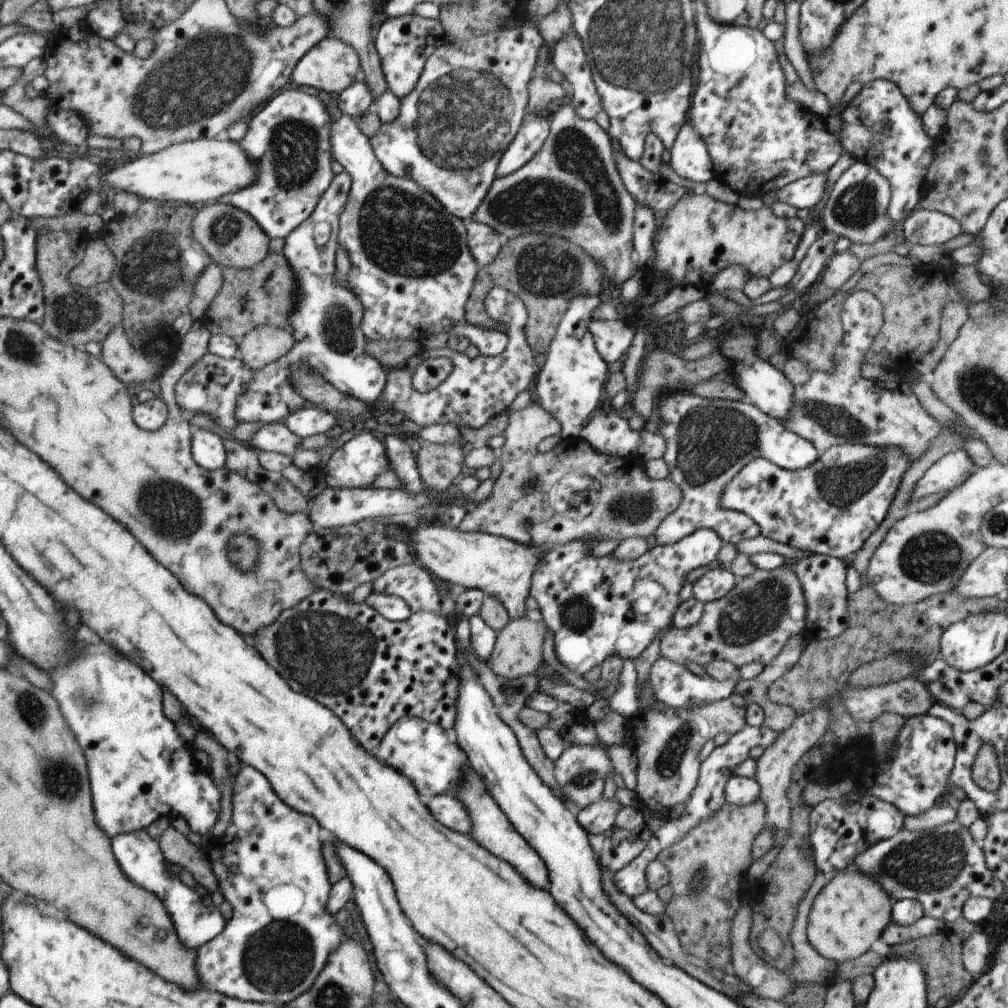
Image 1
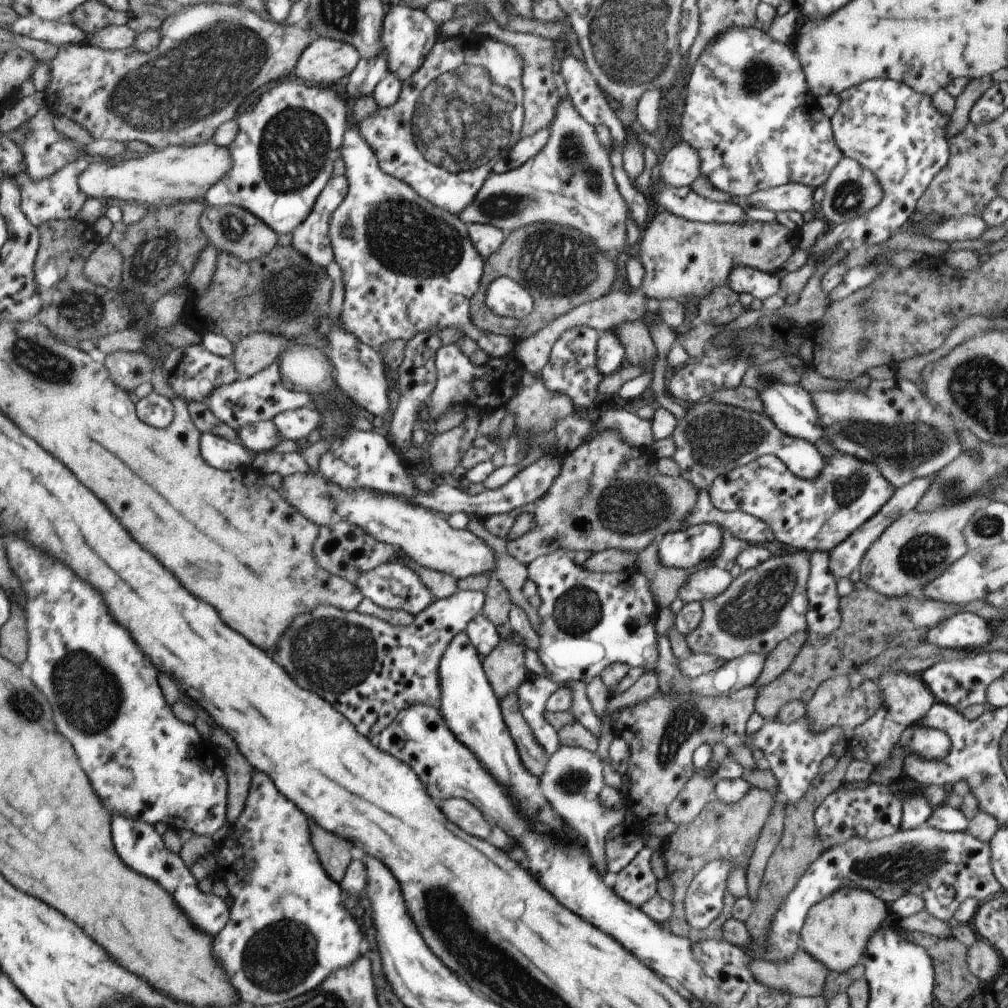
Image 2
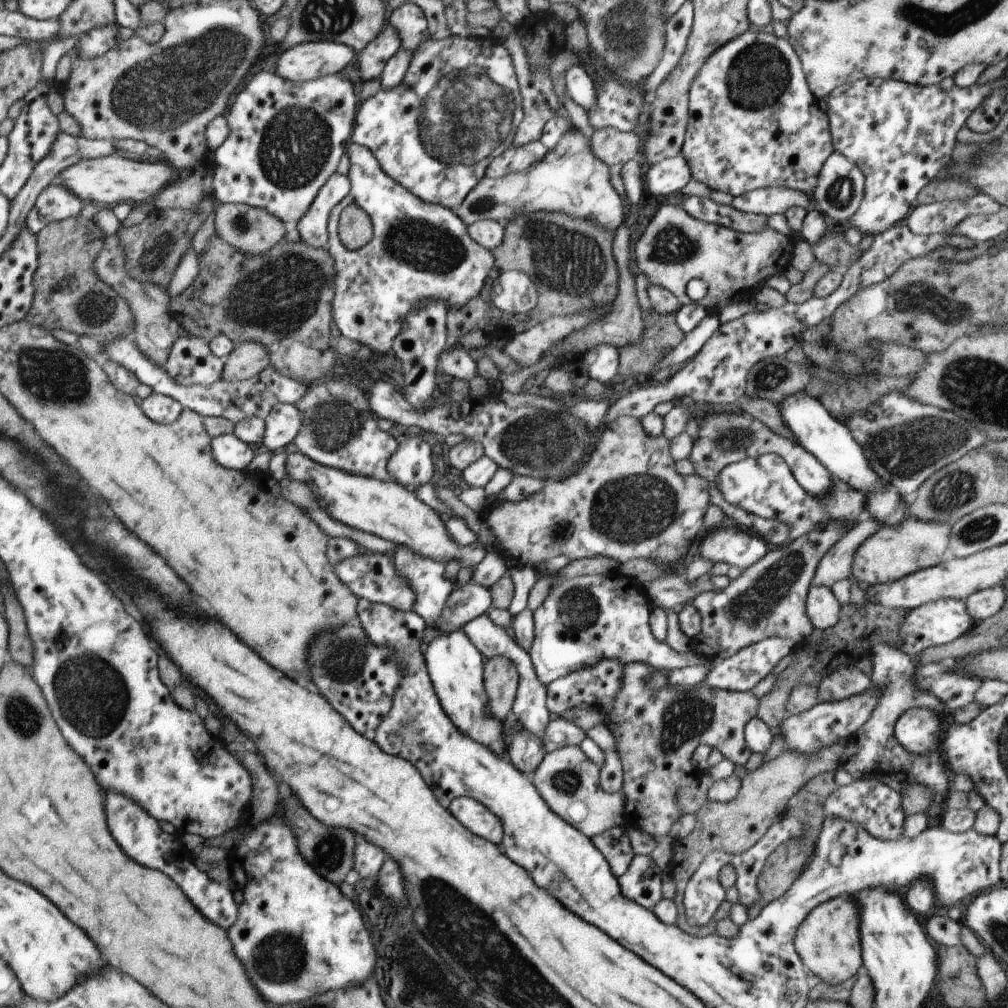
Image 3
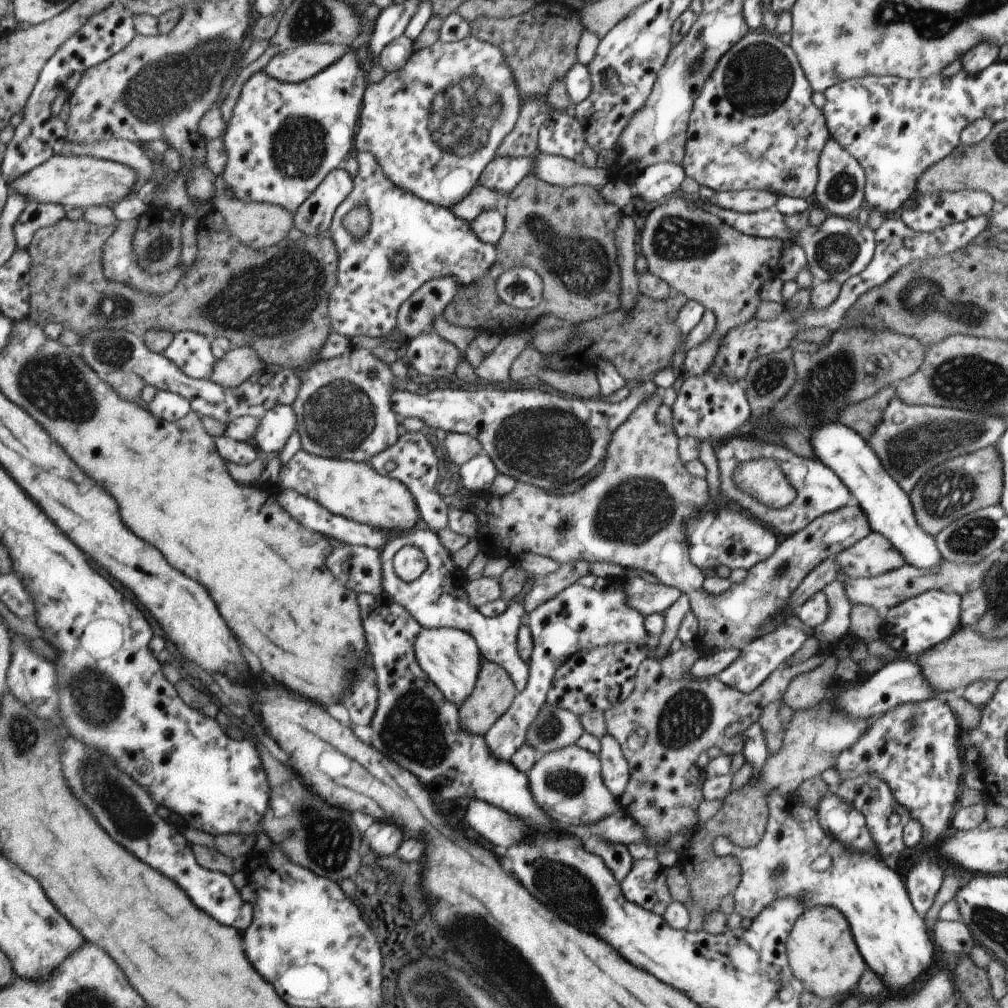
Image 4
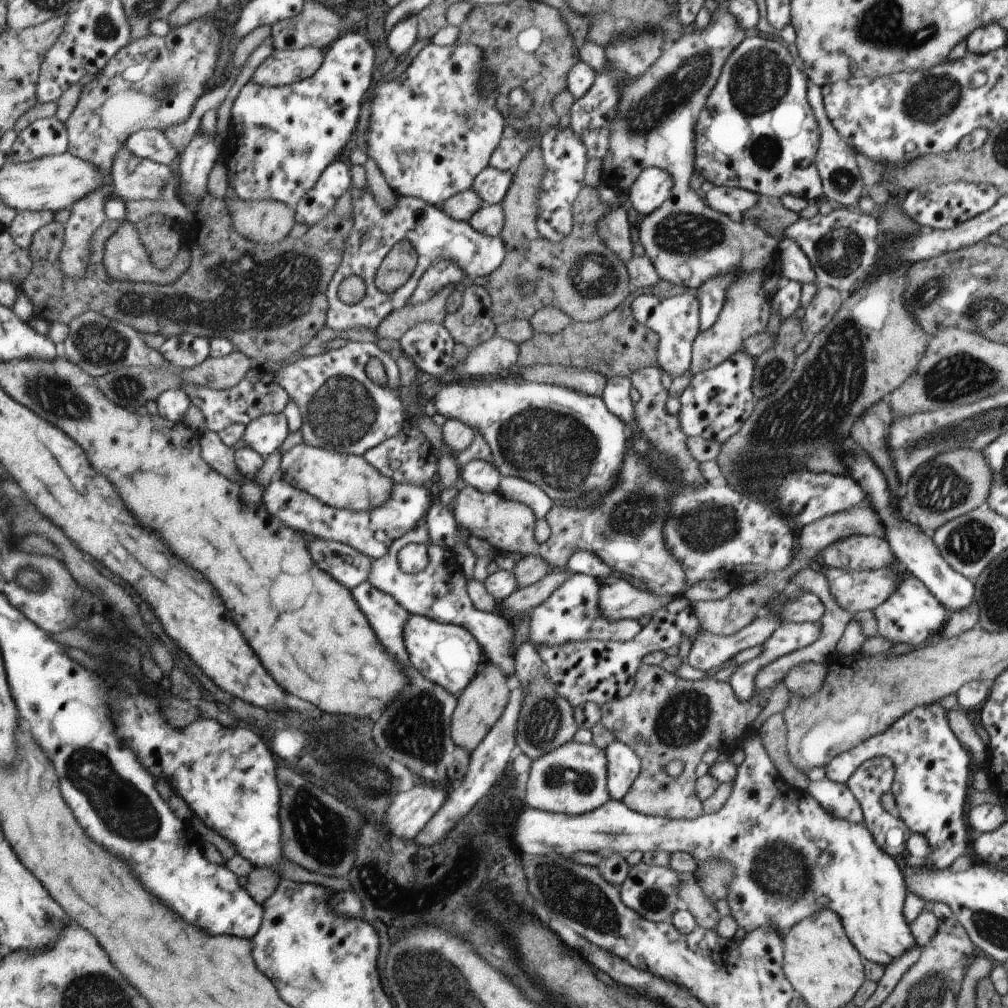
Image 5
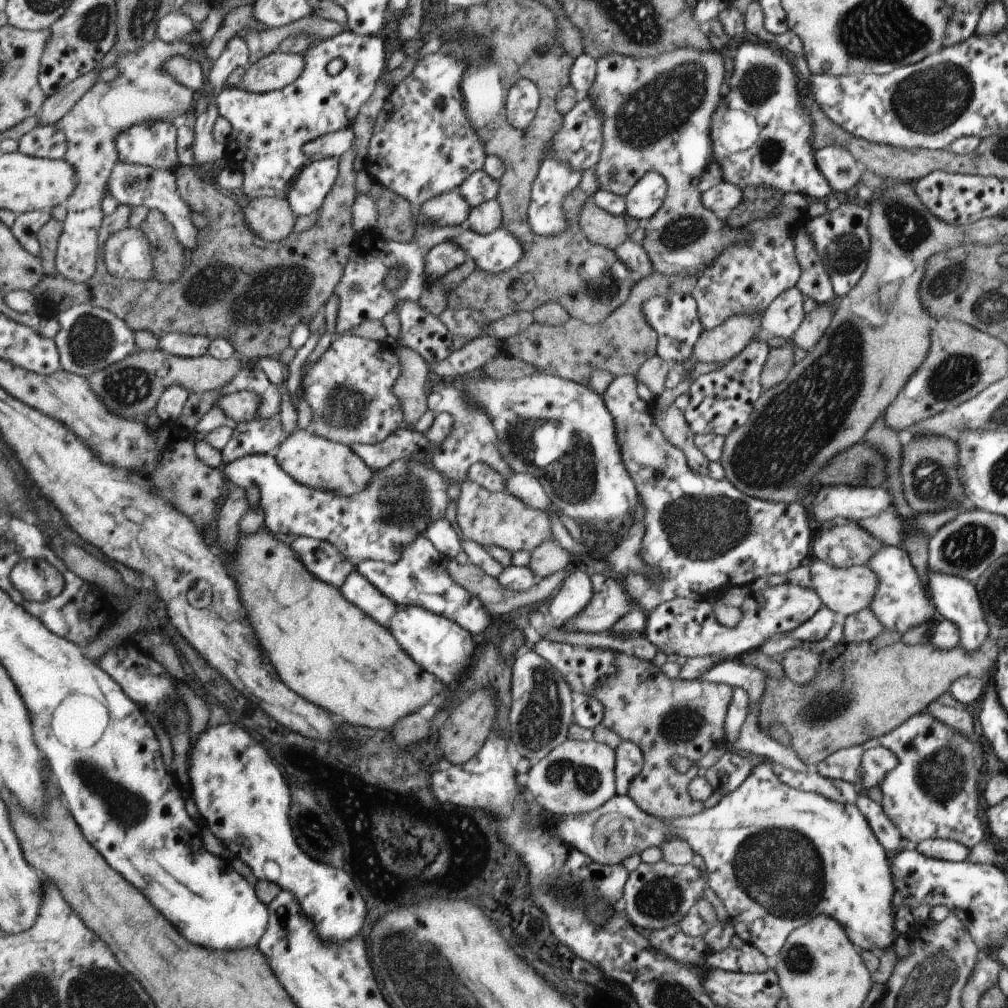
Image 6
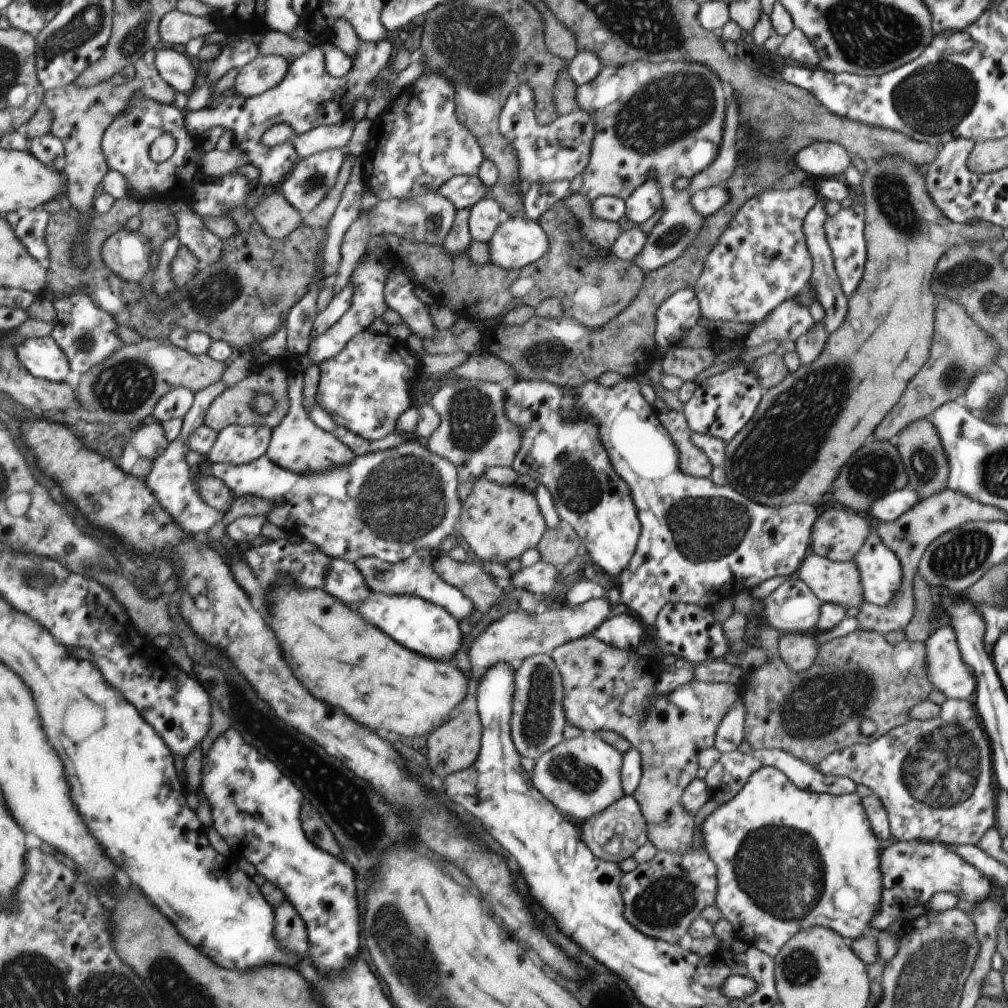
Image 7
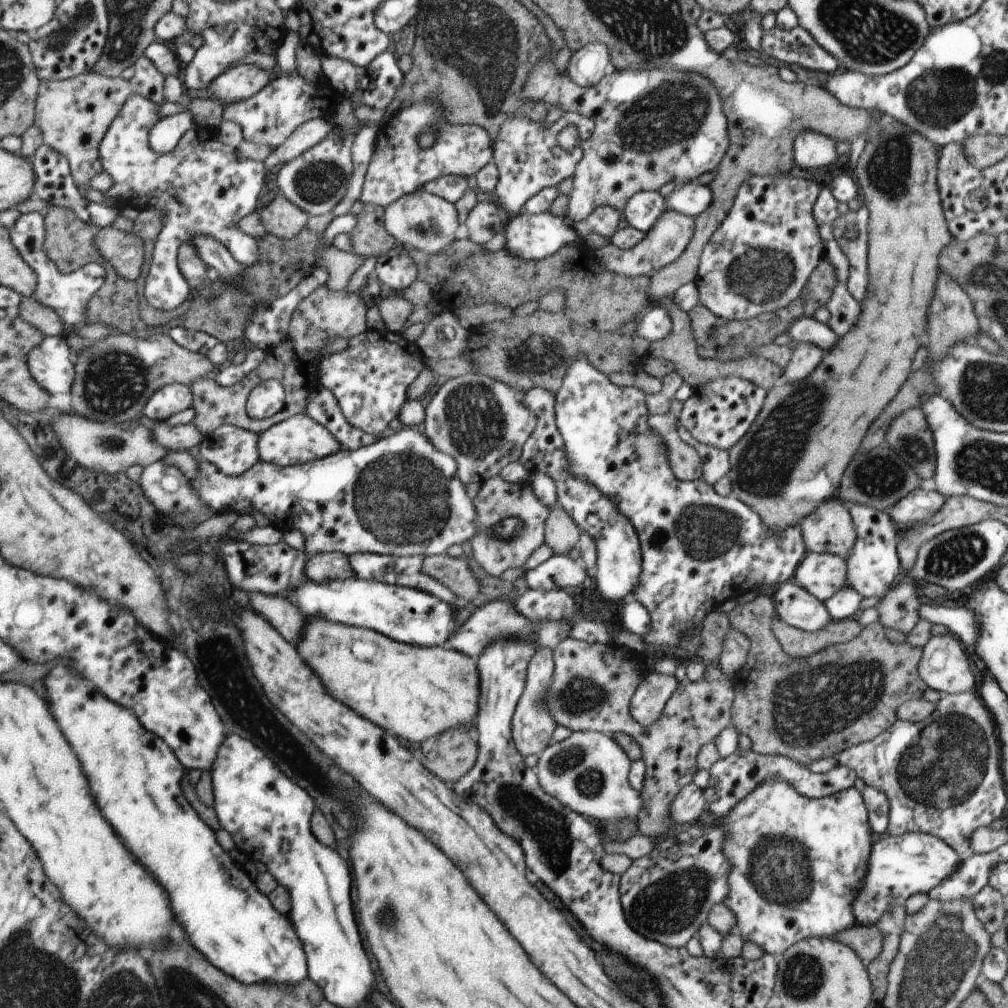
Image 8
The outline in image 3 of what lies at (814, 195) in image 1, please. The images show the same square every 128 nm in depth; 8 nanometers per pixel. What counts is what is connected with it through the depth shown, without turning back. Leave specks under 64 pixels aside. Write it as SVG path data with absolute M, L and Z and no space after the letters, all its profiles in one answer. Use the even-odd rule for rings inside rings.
M765 187L749 191L733 197L730 204L735 210L768 217L784 214L791 207L799 207L806 211L809 198L804 192L787 187Z

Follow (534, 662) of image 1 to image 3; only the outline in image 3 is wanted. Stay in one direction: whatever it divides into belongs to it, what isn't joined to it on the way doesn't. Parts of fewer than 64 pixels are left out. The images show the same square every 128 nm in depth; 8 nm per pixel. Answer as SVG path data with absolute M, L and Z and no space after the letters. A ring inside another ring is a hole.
M504 656L487 659L484 668L484 685L488 704L484 711L503 721L513 710L514 696L518 688L518 672L513 661Z

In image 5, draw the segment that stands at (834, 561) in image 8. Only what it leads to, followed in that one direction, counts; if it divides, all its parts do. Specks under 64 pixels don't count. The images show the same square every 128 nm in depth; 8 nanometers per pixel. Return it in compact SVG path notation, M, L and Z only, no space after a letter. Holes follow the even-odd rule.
M833 567L821 568L827 579L828 589L836 603L843 607L851 616L856 612L872 611L890 598L902 580L899 569L883 567L874 571L850 571L834 569Z

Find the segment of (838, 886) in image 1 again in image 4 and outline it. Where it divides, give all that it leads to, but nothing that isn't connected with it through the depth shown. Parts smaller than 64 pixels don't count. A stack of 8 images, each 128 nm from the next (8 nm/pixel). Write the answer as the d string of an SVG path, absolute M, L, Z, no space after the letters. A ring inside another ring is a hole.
M812 906L805 910L798 916L786 946L792 973L804 982L805 989L821 998L845 996L865 970L846 917L834 906Z

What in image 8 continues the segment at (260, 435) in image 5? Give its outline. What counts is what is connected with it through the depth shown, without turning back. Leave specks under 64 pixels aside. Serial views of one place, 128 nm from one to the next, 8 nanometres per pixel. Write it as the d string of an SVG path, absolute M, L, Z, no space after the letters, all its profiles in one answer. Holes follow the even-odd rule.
M224 424L207 434L200 444L200 454L225 474L239 476L262 460L259 445L259 433Z

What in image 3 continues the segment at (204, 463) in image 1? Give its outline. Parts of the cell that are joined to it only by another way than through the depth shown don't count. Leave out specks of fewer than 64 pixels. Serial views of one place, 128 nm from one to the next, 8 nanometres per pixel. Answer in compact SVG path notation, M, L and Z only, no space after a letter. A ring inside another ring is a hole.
M235 434L215 437L211 444L214 459L225 468L238 471L247 471L259 450Z

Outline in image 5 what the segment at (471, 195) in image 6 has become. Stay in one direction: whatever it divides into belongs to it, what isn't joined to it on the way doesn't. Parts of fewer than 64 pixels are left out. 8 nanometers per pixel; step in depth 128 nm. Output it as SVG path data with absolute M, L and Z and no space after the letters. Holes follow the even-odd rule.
M487 166L474 180L470 189L485 205L500 203L510 185L512 172Z

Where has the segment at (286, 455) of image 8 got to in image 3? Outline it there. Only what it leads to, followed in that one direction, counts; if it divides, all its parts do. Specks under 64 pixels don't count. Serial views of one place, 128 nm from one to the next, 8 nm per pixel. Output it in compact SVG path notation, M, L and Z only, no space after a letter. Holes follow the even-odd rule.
M301 451L286 456L285 468L290 477L307 481L312 485L320 505L335 520L352 526L362 533L378 536L396 546L403 545L414 555L434 560L442 565L454 561L464 569L473 569L486 556L486 549L477 540L463 546L456 544L445 531L444 517L397 482L384 483L377 479L326 467Z

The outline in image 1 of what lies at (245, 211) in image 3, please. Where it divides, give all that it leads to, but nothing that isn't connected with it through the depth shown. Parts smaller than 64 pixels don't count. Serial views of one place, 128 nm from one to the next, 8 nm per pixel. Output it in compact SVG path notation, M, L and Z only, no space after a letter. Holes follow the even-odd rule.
M219 201L215 204L202 205L194 216L194 237L203 245L213 262L222 267L236 269L252 269L269 255L271 237L258 223L243 209L235 205L224 204Z

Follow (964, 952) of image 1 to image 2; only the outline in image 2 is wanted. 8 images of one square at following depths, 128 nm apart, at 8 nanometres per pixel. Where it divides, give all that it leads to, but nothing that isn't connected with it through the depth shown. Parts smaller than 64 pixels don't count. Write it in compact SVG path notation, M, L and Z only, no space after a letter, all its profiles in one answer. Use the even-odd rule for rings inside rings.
M978 937L971 946L968 946L966 963L982 985L989 984L999 972L997 952L987 941Z

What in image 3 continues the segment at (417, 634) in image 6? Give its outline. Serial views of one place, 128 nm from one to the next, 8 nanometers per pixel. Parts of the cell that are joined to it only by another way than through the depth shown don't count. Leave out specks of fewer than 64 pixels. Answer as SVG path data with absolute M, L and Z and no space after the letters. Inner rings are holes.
M455 630L449 635L434 638L429 645L425 646L422 657L434 692L458 731L490 749L495 756L503 760L507 759L508 748L506 748L502 722L484 711L488 698L486 692L483 692L484 682L481 682L481 670L484 670L481 668L483 660L481 660L481 654L477 652L477 646L466 634L463 634L463 631Z

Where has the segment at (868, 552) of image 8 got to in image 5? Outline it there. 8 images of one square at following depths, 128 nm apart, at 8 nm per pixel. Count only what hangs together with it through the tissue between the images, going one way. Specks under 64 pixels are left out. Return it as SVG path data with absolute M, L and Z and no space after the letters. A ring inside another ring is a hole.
M895 558L889 567L899 569L902 580L898 583L898 588L894 594L879 607L875 607L872 610L876 618L876 632L892 645L897 644L897 642L903 642L903 644L908 644L909 646L917 646L927 636L931 636L933 632L943 630L945 609L947 608L935 598L934 593L922 581L916 579Z

